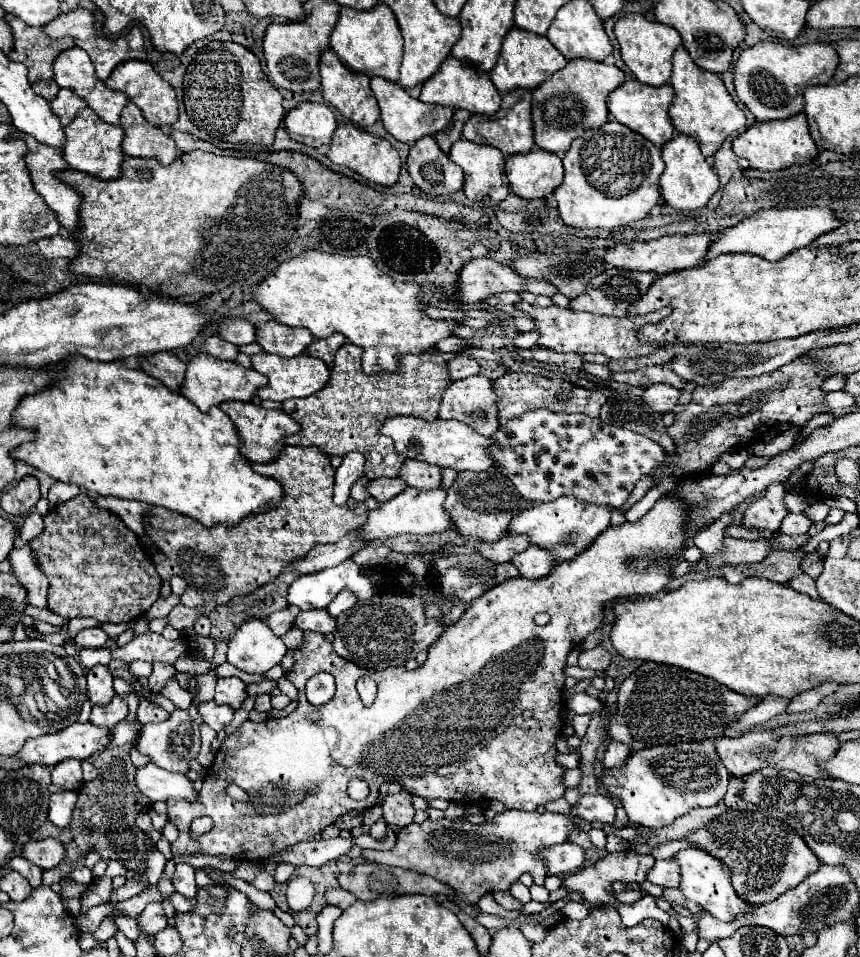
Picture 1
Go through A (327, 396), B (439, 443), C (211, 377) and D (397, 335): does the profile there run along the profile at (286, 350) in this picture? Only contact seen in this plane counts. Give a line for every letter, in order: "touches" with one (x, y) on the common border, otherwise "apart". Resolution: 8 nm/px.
A: apart
B: apart
C: apart
D: touches (295, 326)

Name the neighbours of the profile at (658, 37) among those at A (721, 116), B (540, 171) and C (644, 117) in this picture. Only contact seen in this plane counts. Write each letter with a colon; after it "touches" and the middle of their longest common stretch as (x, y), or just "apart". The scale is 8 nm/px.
A: touches (671, 62)
B: apart
C: touches (650, 85)

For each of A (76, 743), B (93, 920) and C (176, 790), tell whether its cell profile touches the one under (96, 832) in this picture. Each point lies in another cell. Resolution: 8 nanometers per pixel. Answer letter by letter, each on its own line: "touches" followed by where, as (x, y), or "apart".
A: touches (99, 751)
B: apart
C: touches (139, 789)

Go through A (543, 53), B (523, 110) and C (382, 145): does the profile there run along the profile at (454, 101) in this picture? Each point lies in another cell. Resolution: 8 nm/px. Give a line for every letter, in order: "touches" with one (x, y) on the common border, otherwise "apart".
A: touches (493, 85)
B: touches (492, 114)
C: apart

